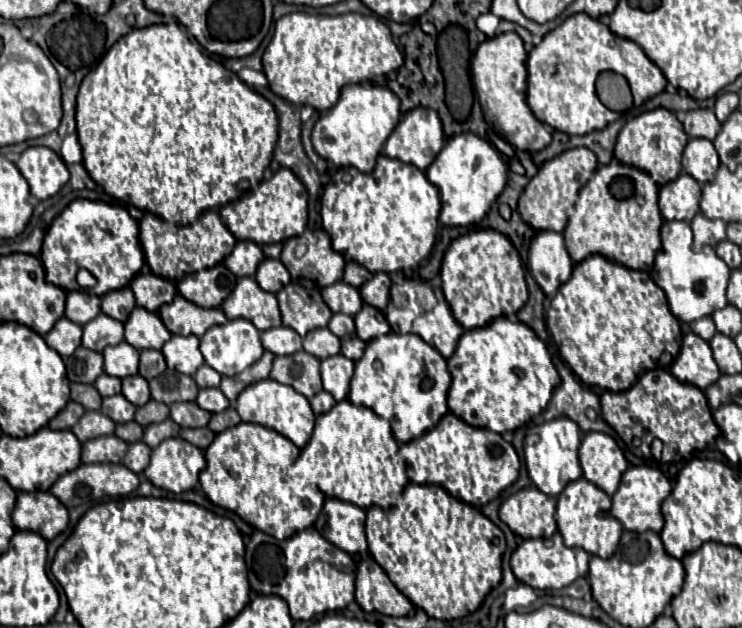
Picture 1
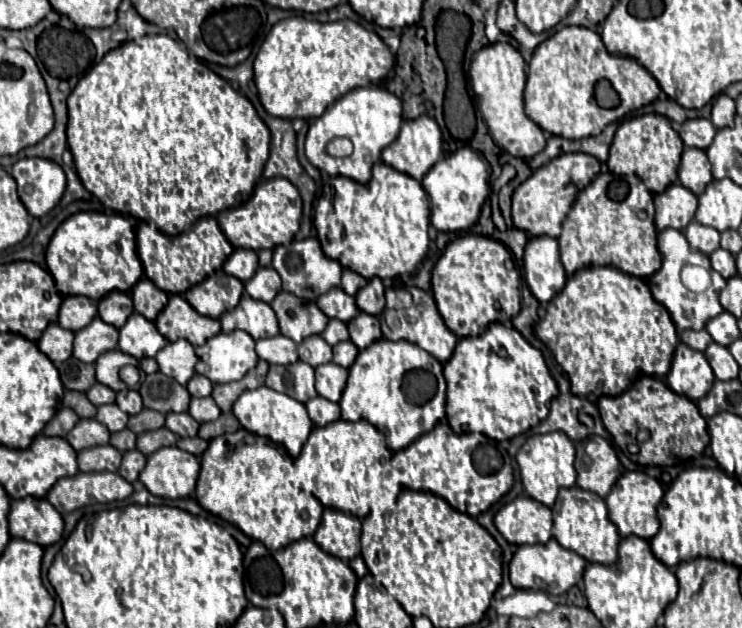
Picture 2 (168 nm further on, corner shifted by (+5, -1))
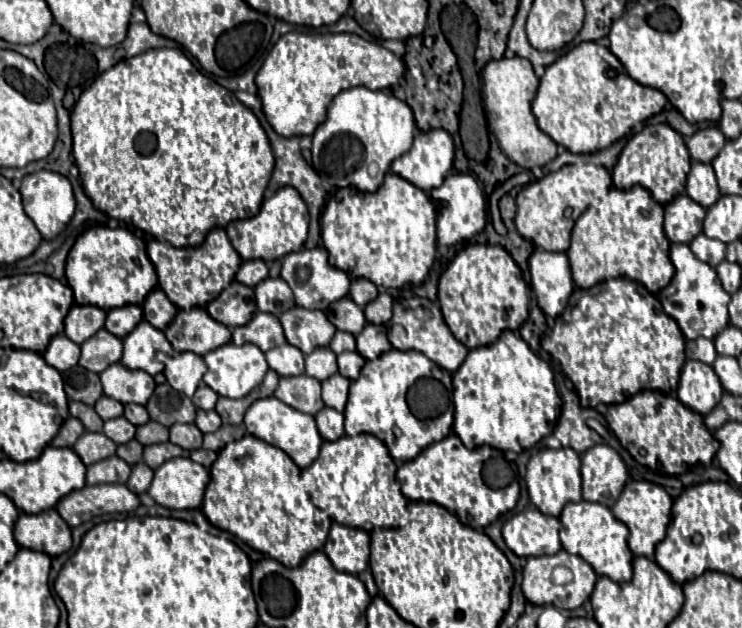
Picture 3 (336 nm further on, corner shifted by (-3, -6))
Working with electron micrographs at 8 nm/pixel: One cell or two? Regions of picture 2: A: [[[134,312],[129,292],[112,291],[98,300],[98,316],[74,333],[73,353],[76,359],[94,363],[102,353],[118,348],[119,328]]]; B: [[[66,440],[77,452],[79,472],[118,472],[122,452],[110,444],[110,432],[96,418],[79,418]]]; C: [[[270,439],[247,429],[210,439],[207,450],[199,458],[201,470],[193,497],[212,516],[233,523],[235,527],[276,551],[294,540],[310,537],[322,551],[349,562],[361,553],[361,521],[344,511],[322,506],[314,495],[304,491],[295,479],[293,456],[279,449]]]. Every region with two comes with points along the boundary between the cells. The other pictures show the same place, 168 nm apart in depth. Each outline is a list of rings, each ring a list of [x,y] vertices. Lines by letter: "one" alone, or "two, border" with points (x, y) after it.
A: two, border (98, 316), (108, 322), (118, 330)
B: two, border (109, 444), (94, 444), (77, 452)
C: two, border (324, 508), (319, 522), (311, 535), (312, 537)

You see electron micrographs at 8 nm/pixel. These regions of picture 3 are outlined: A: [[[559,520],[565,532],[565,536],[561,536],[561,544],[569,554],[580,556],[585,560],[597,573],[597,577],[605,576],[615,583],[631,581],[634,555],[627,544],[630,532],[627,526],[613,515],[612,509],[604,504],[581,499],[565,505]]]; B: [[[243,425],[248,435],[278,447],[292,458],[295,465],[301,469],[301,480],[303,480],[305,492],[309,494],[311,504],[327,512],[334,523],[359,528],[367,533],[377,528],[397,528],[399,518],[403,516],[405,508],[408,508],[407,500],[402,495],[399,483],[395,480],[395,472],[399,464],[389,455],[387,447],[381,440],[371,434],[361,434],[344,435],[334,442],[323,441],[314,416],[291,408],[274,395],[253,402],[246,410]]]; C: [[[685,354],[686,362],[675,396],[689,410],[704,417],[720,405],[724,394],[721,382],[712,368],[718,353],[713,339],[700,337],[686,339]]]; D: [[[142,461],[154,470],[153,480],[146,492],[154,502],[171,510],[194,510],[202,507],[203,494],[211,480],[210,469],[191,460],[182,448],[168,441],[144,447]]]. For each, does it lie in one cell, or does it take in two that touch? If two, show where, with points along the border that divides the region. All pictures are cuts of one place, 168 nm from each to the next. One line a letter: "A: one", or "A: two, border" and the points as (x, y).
A: one
B: two, border (323, 441), (315, 459), (307, 467), (301, 469)
C: two, border (686, 359), (698, 359), (711, 365)
D: two, border (185, 454), (165, 460), (154, 471)

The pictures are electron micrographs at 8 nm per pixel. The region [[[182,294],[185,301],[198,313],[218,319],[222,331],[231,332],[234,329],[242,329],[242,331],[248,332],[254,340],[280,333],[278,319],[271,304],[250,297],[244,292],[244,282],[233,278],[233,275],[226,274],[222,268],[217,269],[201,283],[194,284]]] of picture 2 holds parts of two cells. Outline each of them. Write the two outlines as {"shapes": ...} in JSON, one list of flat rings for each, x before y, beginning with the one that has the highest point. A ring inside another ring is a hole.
{"shapes":[[[220,268,182,294,198,313,218,319,222,313,238,305,243,292,244,282]],[[246,292,241,294,238,305,222,313,218,321,220,321,222,331,231,332,234,329,242,329,254,340,280,333,278,319,271,304,253,299]]]}

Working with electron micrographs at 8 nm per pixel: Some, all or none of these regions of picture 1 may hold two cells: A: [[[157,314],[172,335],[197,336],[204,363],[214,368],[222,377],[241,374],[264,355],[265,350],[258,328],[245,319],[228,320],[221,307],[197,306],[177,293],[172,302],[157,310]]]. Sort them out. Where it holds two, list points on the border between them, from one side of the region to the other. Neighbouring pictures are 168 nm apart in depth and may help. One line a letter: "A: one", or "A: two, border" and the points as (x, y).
A: two, border (228, 321), (213, 325), (199, 338)

